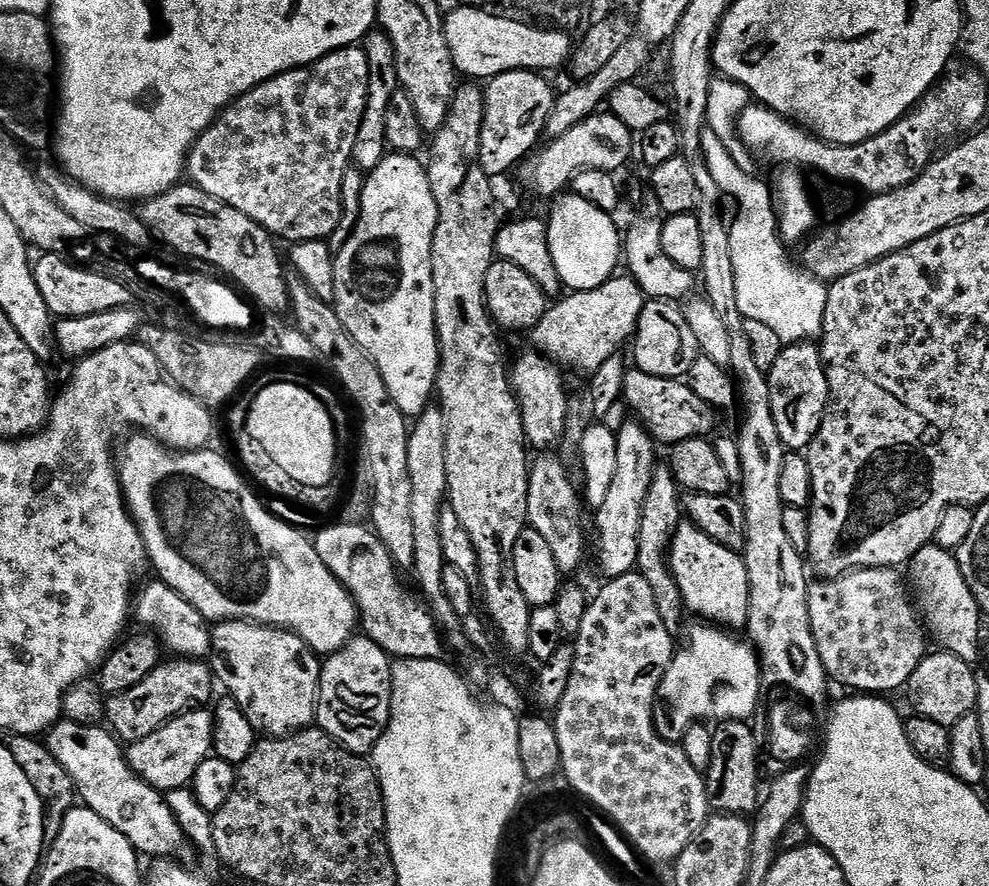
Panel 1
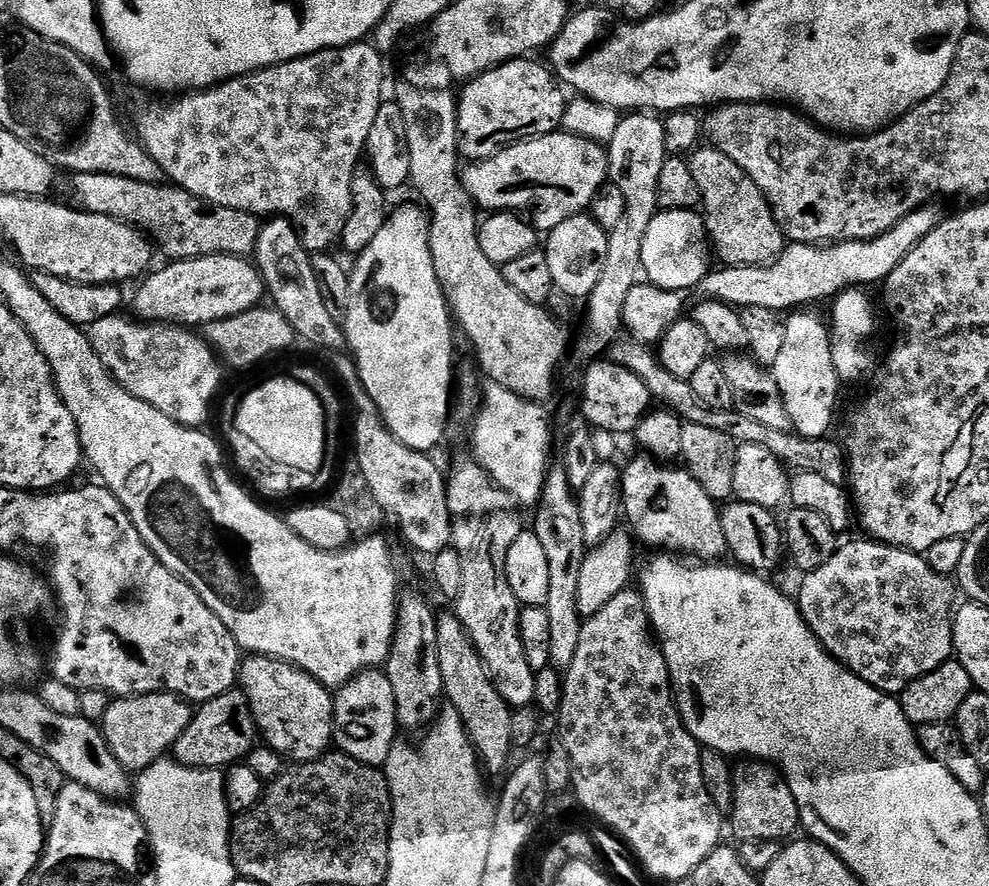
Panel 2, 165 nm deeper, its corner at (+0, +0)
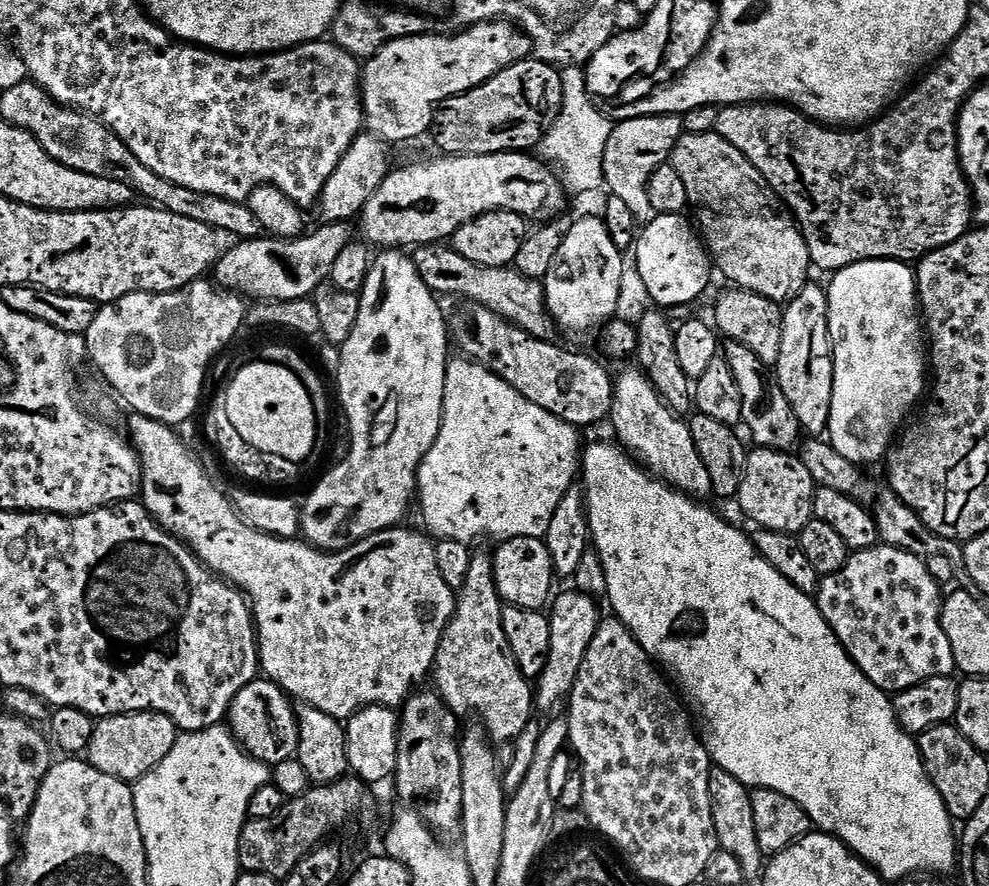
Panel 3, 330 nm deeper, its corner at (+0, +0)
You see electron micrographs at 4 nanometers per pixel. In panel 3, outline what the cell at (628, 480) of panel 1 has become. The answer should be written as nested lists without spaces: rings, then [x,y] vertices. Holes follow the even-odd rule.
[[[569,590],[551,601],[550,615],[550,648],[546,664],[539,680],[534,684],[534,704],[537,709],[548,712],[567,701],[572,692],[574,682],[578,678],[578,670],[582,666],[582,658],[586,658],[586,650],[590,650],[590,642],[594,642],[594,634],[598,630],[602,613],[596,609],[597,601],[584,592]]]

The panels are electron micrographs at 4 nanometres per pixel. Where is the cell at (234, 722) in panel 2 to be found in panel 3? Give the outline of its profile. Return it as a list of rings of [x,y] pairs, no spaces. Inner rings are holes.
[[[257,678],[238,690],[228,708],[226,724],[244,751],[258,762],[275,766],[296,759],[300,741],[300,724],[296,720],[296,713],[297,709],[288,693],[282,691],[273,680]]]

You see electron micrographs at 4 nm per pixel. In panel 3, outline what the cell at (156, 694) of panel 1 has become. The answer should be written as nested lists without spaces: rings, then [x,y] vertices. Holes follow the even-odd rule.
[[[127,712],[124,716],[105,716],[95,721],[86,759],[95,768],[102,770],[102,774],[135,782],[154,770],[158,762],[162,762],[162,758],[170,754],[177,737],[176,723],[166,718],[166,714]]]

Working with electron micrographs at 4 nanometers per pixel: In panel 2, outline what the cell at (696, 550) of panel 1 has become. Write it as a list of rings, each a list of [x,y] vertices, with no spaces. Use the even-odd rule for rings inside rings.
[[[639,454],[640,456],[634,457],[634,455],[623,465],[622,475],[620,477],[620,485],[622,486],[622,494],[624,499],[622,501],[622,512],[626,517],[626,524],[628,520],[627,527],[629,529],[636,528],[635,535],[638,537],[640,535],[640,540],[644,544],[649,544],[652,548],[660,548],[656,550],[667,550],[672,554],[680,554],[676,552],[685,552],[688,556],[697,556],[697,561],[700,562],[716,562],[719,556],[727,557],[729,555],[730,549],[728,543],[726,542],[726,534],[722,534],[722,522],[720,521],[720,508],[718,507],[717,501],[710,498],[710,494],[706,494],[706,490],[702,490],[702,486],[698,486],[698,482],[695,480],[691,474],[688,473],[683,467],[677,466],[677,468],[672,468],[676,466],[669,466],[667,463],[661,462],[655,456],[649,454]]]

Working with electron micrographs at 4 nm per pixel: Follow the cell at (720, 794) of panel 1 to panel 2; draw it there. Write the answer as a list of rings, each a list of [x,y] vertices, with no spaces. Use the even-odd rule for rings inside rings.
[[[748,758],[743,762],[737,763],[735,767],[733,767],[730,832],[733,832],[733,834],[736,835],[735,839],[737,841],[749,840],[750,838],[759,838],[784,842],[789,838],[795,837],[797,835],[797,833],[795,834],[796,828],[798,832],[800,827],[801,823],[798,802],[794,798],[794,794],[790,790],[790,786],[784,780],[783,775],[781,775],[781,773],[777,771],[771,763]]]

